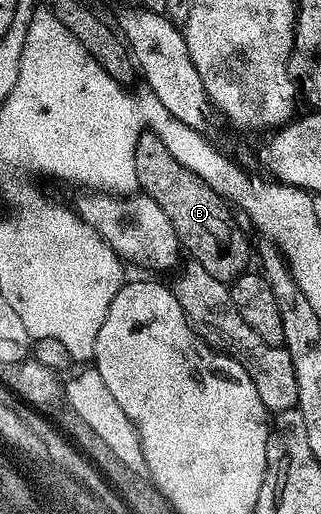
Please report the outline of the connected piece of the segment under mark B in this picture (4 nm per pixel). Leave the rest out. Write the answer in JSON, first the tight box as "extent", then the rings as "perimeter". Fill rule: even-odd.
{"extent":[136,132,252,284],"perimeter":[[[144,132],[136,144],[136,180],[141,193],[154,198],[156,204],[164,208],[164,216],[168,216],[172,228],[176,228],[181,249],[185,253],[187,250],[193,261],[199,262],[211,276],[216,276],[216,280],[227,284],[247,273],[250,258],[252,262],[252,246],[250,250],[245,232],[234,219],[235,211],[225,198],[208,188],[196,172],[184,168],[156,134]]]}

